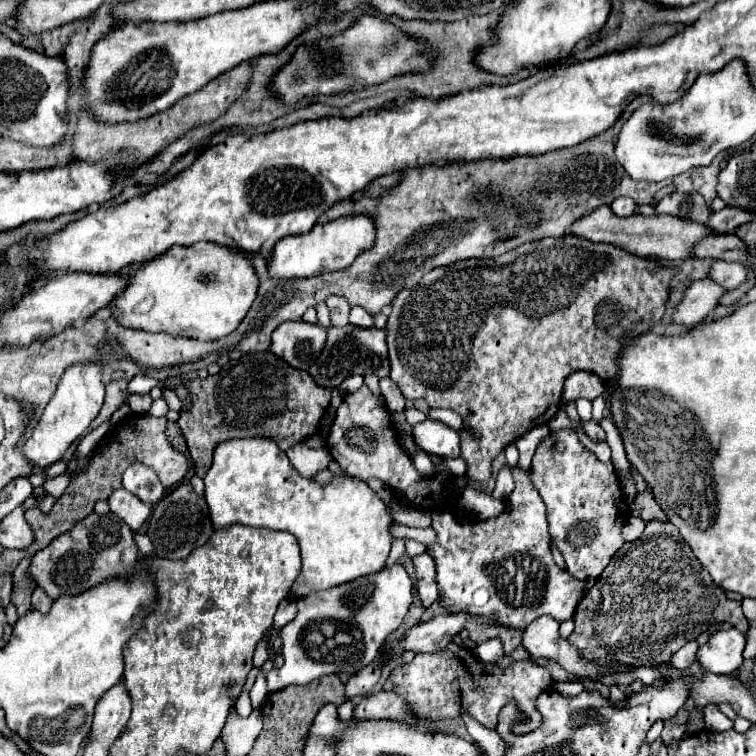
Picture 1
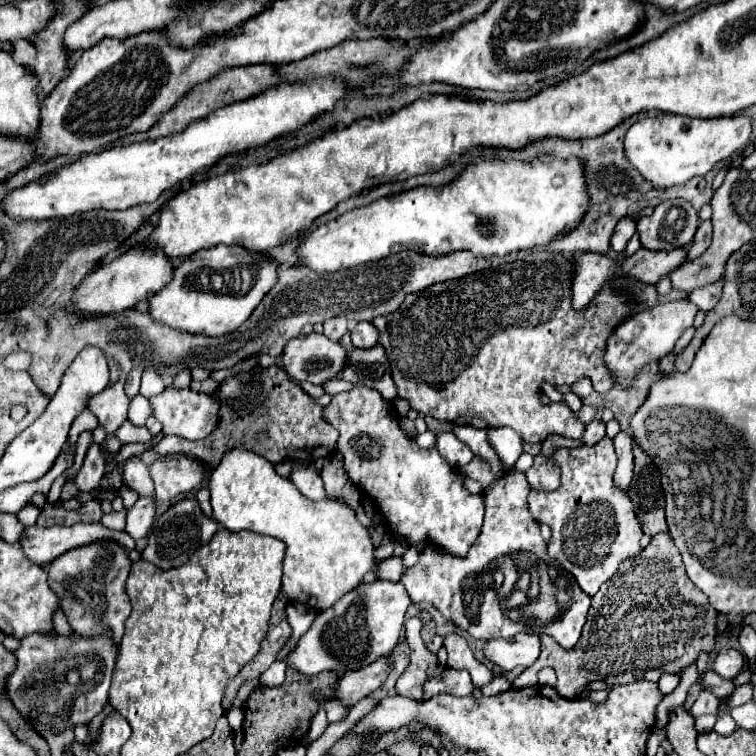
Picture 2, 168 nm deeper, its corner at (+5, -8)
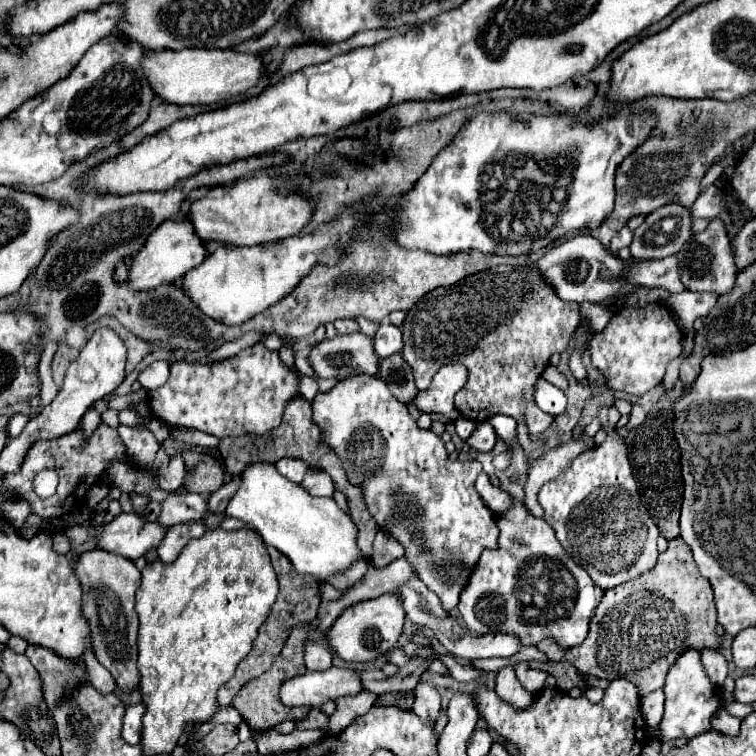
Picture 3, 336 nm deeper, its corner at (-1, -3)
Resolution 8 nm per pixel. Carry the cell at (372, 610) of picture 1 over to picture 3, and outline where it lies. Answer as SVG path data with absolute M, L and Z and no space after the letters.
M381 595L347 607L339 615L339 619L335 619L331 629L325 631L325 643L343 661L355 661L355 663L375 661L377 657L389 653L395 647L395 643L403 633L403 623L405 623L403 601L397 595Z

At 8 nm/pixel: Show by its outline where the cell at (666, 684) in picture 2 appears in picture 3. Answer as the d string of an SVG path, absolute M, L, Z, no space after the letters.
M657 689L657 691L643 697L643 715L645 715L649 727L657 727L661 723L663 703L665 703L663 689Z

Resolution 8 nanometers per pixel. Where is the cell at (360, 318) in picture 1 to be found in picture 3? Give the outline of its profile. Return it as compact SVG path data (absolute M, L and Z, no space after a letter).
M381 323L379 331L373 337L373 347L375 347L375 355L379 355L379 359L399 353L403 347L401 329L391 323Z

